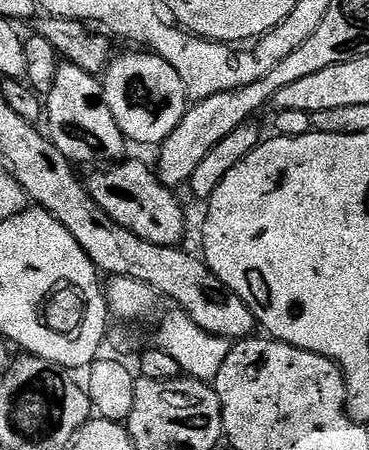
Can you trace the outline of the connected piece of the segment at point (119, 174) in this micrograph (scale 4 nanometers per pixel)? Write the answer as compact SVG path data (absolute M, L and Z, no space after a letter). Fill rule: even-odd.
M122 160L93 171L91 178L85 179L86 190L100 204L102 211L120 228L136 232L140 240L148 240L157 246L178 246L186 234L186 214L178 203L173 189L158 179L157 173L142 162Z

